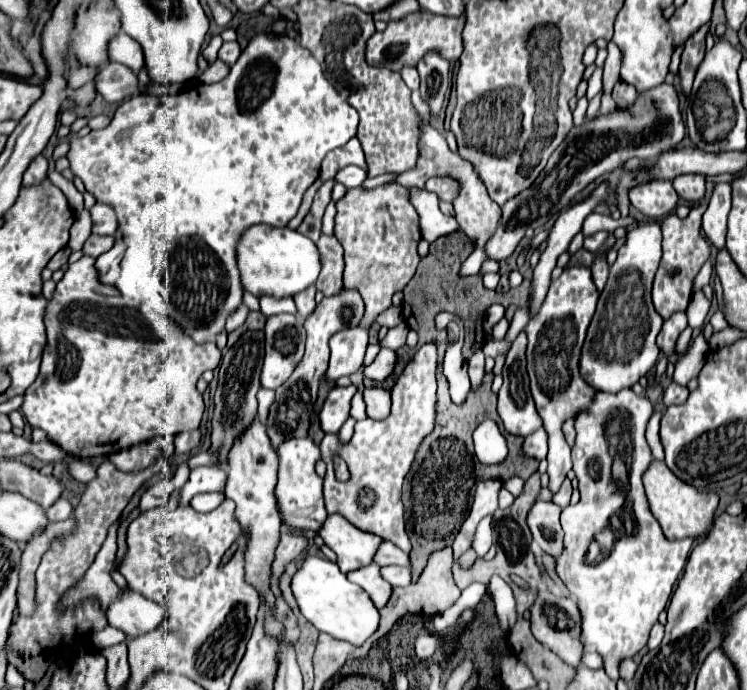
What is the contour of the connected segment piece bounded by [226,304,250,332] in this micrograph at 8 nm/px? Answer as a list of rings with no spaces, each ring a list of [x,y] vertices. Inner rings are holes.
[[[242,304],[242,306],[240,306],[240,308],[230,316],[230,322],[226,322],[226,330],[228,330],[228,332],[232,332],[232,330],[240,328],[240,326],[246,322],[248,314],[250,314],[250,308],[248,308],[246,304]]]

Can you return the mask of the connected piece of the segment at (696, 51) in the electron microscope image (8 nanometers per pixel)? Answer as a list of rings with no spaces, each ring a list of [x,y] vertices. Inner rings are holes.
[[[704,24],[702,28],[698,28],[694,32],[694,36],[690,36],[684,44],[684,54],[682,54],[682,64],[680,64],[680,78],[682,78],[682,90],[688,96],[690,88],[692,88],[692,80],[694,74],[698,70],[698,66],[704,60],[704,50],[706,50],[706,34],[710,32],[710,24]]]

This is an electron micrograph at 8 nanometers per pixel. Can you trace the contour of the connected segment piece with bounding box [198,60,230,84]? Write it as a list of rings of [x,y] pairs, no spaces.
[[[216,60],[208,70],[204,70],[202,74],[200,74],[200,82],[202,84],[214,84],[214,82],[220,82],[226,74],[228,74],[228,66],[222,62],[222,60]]]

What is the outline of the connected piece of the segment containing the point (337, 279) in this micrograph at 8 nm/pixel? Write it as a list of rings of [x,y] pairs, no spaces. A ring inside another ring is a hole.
[[[322,234],[316,242],[322,254],[322,272],[318,276],[316,288],[324,296],[336,296],[342,292],[342,272],[344,272],[344,250],[336,236]]]

